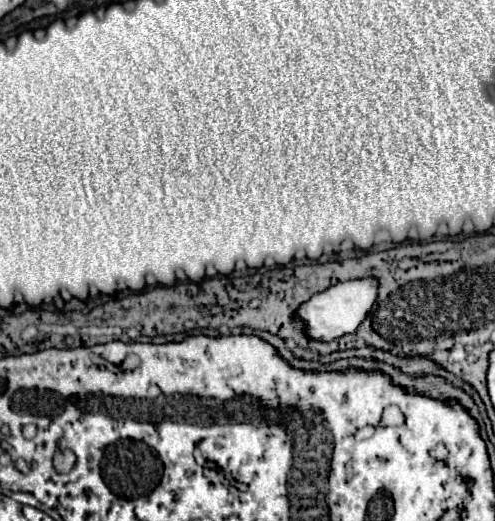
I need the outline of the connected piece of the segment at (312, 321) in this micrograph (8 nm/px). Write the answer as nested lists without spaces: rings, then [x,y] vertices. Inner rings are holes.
[[[375,277],[343,281],[343,283],[329,287],[323,293],[311,297],[307,303],[303,303],[303,307],[299,307],[299,311],[295,315],[299,315],[307,323],[305,333],[309,337],[321,339],[321,341],[331,341],[341,335],[353,333],[363,323],[363,319],[367,317],[367,313],[371,311],[373,303],[377,299],[377,293],[379,293],[379,281]]]

